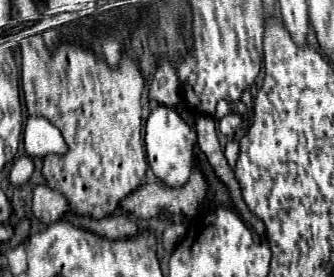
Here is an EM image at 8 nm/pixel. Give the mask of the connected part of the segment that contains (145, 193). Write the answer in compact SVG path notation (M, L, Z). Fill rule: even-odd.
M193 170L189 182L181 188L169 188L161 182L141 184L135 192L121 200L121 208L125 212L135 214L141 220L153 218L163 210L195 216L205 194L207 194L205 178L201 176L199 170Z

